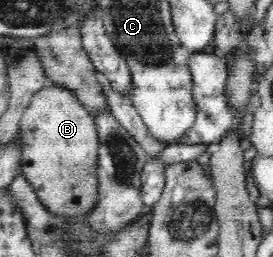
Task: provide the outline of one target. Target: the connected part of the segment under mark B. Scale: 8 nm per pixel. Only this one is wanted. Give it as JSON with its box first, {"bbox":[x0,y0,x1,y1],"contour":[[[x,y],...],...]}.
{"bbox":[17,84,98,219],"contour":[[[51,84],[39,89],[25,108],[17,141],[20,144],[21,175],[35,188],[40,201],[60,216],[86,219],[98,198],[95,165],[97,131],[94,117],[70,88]]]}

